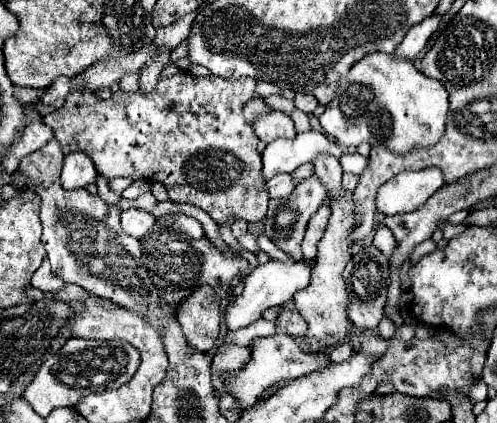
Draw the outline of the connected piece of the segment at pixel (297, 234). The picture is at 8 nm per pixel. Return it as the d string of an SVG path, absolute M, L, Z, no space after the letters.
M313 175L305 181L301 181L295 191L291 193L291 197L283 199L283 201L269 201L269 209L267 209L267 217L263 221L265 225L265 235L279 247L283 249L285 253L289 253L291 257L295 259L303 259L301 255L301 241L303 241L303 233L305 233L305 227L311 219L311 215L319 209L319 205L325 201L327 197L327 189L323 187L323 183Z

